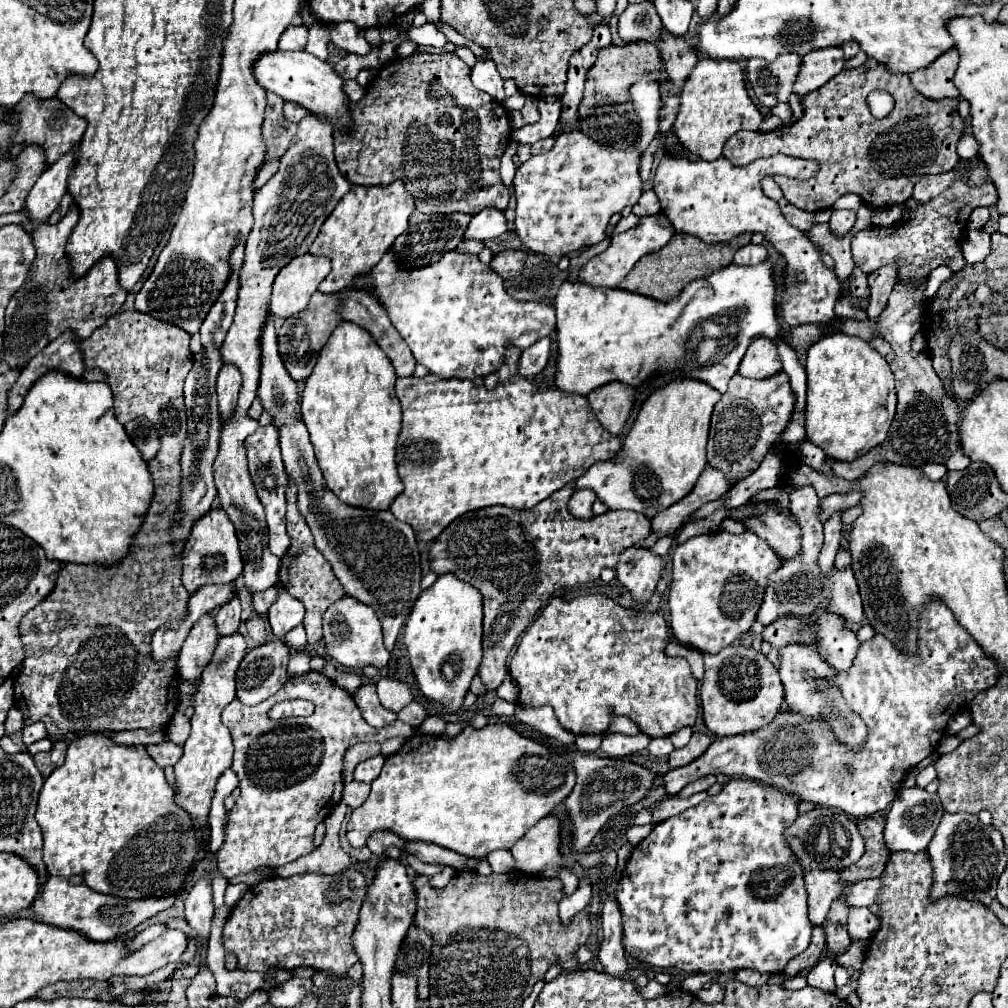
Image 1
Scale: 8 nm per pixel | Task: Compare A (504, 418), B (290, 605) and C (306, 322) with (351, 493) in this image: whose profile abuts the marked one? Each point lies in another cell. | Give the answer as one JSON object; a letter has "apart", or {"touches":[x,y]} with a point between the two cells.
{"A":{"touches":[396,443]},"B":"apart","C":{"touches":[320,349]}}

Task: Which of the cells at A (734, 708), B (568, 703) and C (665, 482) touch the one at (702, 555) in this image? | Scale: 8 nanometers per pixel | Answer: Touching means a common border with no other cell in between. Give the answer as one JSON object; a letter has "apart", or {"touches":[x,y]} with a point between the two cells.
{"A":{"touches":[719,650]},"B":{"touches":[669,628]},"C":"apart"}

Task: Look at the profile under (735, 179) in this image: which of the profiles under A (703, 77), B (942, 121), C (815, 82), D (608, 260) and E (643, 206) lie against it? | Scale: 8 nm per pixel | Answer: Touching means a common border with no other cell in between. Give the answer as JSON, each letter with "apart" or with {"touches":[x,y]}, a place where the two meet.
{"A":{"touches":[710,160]},"B":{"touches":[779,174]},"C":"apart","D":{"touches":[668,219]},"E":{"touches":[658,199]}}

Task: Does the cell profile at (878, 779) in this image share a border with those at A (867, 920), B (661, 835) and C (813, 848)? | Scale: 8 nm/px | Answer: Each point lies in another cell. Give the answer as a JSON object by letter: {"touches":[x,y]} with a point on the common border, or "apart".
{"A":"apart","B":{"touches":[762,784]},"C":{"touches":[837,809]}}

